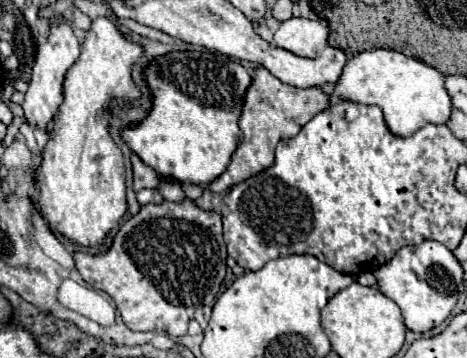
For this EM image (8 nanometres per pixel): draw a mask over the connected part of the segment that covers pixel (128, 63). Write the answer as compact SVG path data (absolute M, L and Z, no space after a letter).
M108 18L92 20L90 30L86 32L82 54L78 62L68 70L64 80L64 100L54 116L52 128L48 128L48 144L40 152L40 164L34 168L34 188L38 190L34 202L50 228L52 234L60 234L66 240L78 246L102 246L108 232L120 222L126 214L126 170L124 170L124 154L116 146L110 136L110 118L104 118L104 108L110 100L122 102L122 106L130 106L134 100L142 96L140 88L134 84L130 72L138 58L142 58L144 48L132 40L128 40L118 26Z

